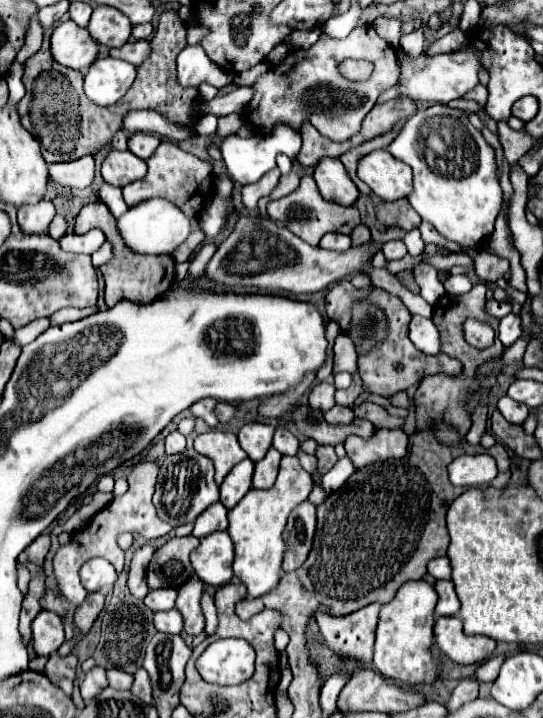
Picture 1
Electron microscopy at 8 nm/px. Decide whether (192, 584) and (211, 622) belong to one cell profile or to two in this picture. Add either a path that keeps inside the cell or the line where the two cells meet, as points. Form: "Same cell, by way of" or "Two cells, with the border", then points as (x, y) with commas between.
Two cells, with the border (204, 592), (201, 600), (201, 606), (205, 617), (204, 630)

